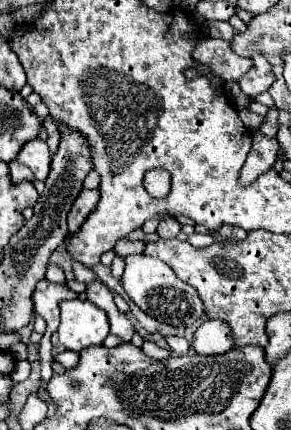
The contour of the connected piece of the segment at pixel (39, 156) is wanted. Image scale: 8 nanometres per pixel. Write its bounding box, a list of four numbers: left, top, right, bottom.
[16,139,52,181]

